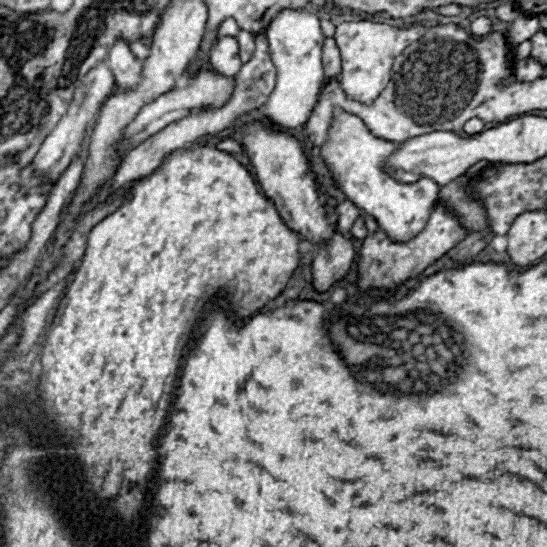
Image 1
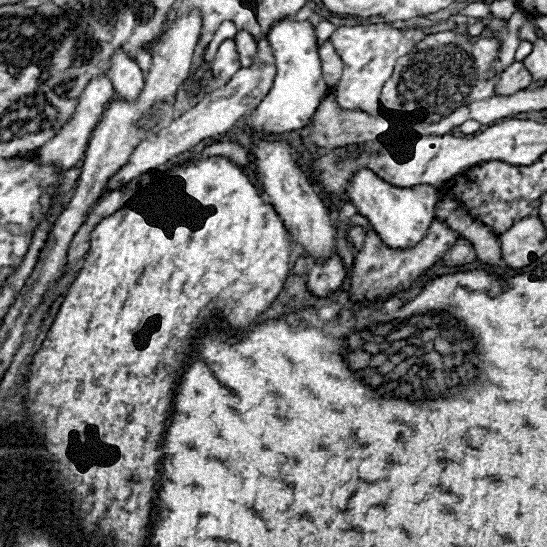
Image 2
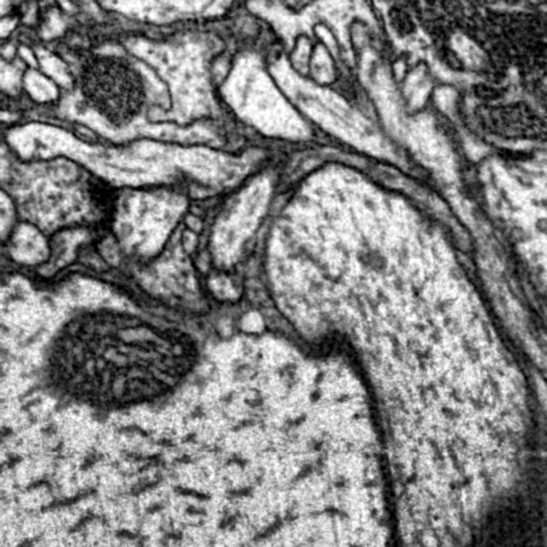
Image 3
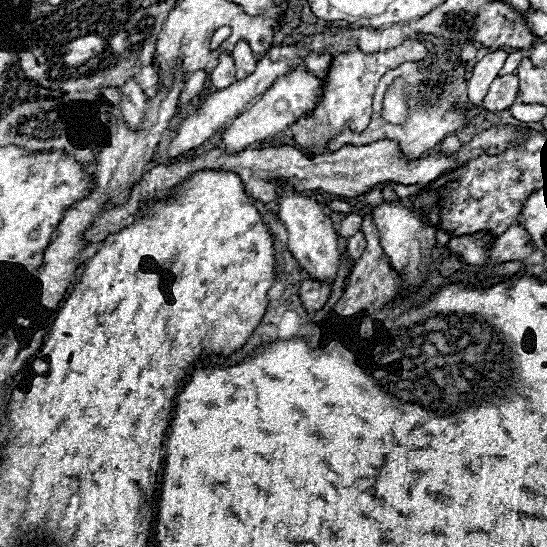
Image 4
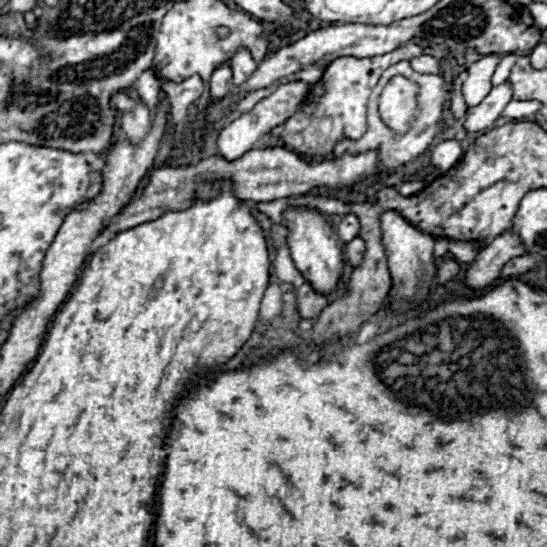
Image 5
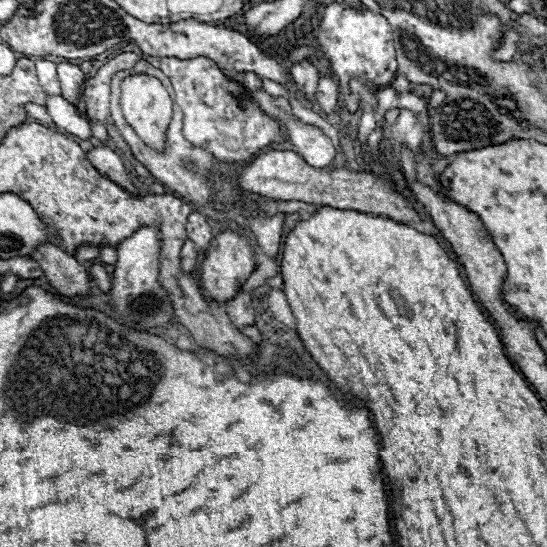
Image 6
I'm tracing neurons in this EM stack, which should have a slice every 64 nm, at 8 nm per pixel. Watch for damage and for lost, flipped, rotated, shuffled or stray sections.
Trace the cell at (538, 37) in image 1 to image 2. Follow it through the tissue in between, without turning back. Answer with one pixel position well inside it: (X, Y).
(542, 62)

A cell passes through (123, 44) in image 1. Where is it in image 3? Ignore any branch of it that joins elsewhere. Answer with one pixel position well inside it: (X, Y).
(417, 86)

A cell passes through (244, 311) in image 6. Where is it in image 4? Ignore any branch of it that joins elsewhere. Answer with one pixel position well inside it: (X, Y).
(314, 293)

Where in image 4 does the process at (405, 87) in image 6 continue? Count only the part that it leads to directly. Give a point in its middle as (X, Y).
(148, 77)

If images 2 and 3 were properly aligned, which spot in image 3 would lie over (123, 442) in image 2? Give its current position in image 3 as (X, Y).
(423, 442)

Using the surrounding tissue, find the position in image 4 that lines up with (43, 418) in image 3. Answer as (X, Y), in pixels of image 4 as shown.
(503, 418)

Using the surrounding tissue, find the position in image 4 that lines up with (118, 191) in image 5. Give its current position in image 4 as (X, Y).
(118, 191)

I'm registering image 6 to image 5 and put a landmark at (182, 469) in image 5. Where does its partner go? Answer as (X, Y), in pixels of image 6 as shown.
(364, 469)

